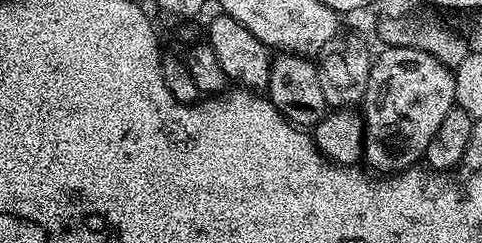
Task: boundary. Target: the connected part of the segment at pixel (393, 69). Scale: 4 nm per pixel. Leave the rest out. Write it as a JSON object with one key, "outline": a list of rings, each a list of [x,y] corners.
{"outline":[[[388,47],[381,49],[381,53],[374,56],[374,59],[370,62],[367,89],[365,90],[364,97],[361,102],[361,116],[365,123],[365,149],[363,152],[364,162],[367,164],[374,172],[386,175],[394,174],[398,171],[408,170],[410,167],[414,166],[417,162],[422,160],[425,154],[426,147],[431,141],[431,137],[435,135],[439,125],[443,123],[444,117],[447,117],[447,113],[450,112],[453,106],[456,104],[455,95],[455,85],[453,71],[447,68],[443,63],[441,63],[433,54],[429,52],[424,52],[422,49],[416,47]]]}

